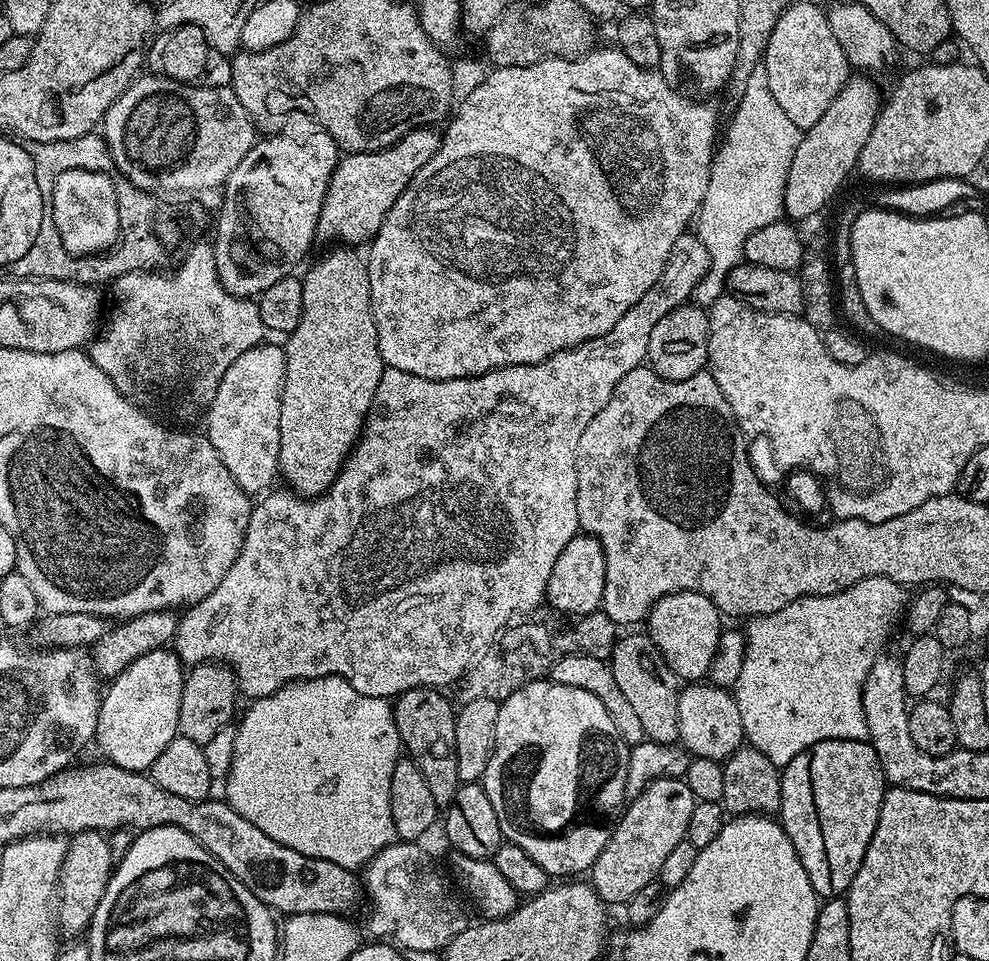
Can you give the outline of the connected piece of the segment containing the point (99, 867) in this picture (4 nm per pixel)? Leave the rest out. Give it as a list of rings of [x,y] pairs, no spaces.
[[[86,830],[75,833],[67,841],[68,849],[60,867],[60,886],[58,889],[58,907],[54,915],[61,933],[83,933],[92,922],[92,915],[106,894],[108,880],[112,877],[114,861],[108,845],[108,836],[102,832]]]

